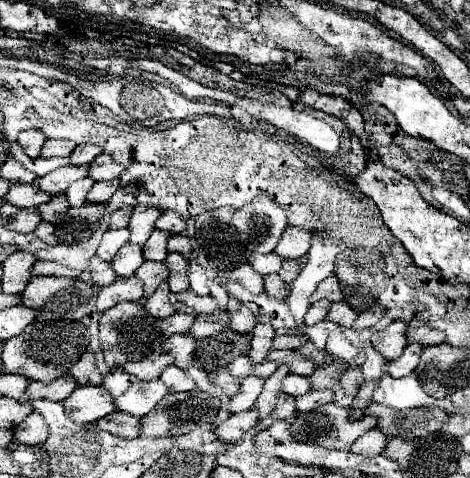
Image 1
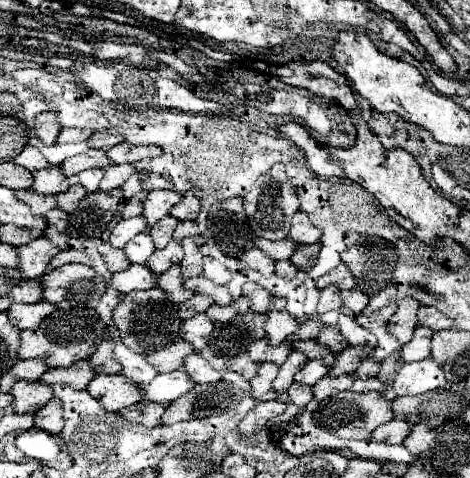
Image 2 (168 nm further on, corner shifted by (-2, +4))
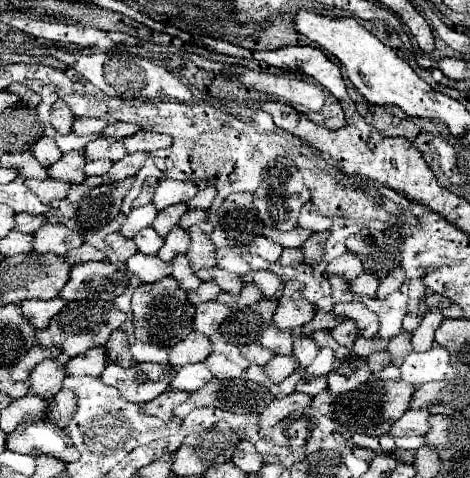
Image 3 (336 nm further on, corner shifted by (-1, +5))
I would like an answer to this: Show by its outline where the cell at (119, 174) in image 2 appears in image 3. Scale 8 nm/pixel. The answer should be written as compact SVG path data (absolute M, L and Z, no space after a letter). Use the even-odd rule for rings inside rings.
M133 152L133 154L127 154L125 158L113 162L113 168L109 170L109 178L111 180L125 180L129 176L135 176L143 168L147 156L149 154L145 154L145 152Z

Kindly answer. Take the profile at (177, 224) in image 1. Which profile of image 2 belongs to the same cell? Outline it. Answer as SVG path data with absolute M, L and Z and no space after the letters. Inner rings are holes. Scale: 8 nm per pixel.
M188 191L184 193L182 201L170 209L170 215L178 221L194 221L198 217L198 211L200 211L200 201Z

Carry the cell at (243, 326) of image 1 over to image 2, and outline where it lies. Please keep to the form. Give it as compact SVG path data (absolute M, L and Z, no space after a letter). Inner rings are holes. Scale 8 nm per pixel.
M256 283L244 285L244 287L242 287L242 295L250 297L250 301L252 301L250 311L254 311L254 313L268 313L268 311L270 311L272 299L270 299L268 291L262 289L260 285L256 285Z

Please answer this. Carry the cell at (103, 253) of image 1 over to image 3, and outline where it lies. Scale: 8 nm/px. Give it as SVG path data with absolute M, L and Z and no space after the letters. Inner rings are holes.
M147 204L147 206L131 210L131 214L127 216L127 222L121 228L121 234L127 236L127 238L133 238L139 230L151 226L155 216L157 216L157 208L153 204Z

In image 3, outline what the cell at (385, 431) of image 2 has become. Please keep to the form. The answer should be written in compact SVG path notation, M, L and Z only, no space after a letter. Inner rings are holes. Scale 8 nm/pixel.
M407 410L391 428L389 434L393 436L413 436L413 434L427 434L429 430L429 412L427 410Z

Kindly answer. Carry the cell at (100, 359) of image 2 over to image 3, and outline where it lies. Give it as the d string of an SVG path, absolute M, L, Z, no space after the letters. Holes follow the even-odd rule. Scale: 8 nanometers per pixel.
M113 330L109 344L105 344L107 348L107 356L111 362L115 364L123 364L123 366L133 366L135 360L129 352L129 342L127 342L127 334L123 330Z

